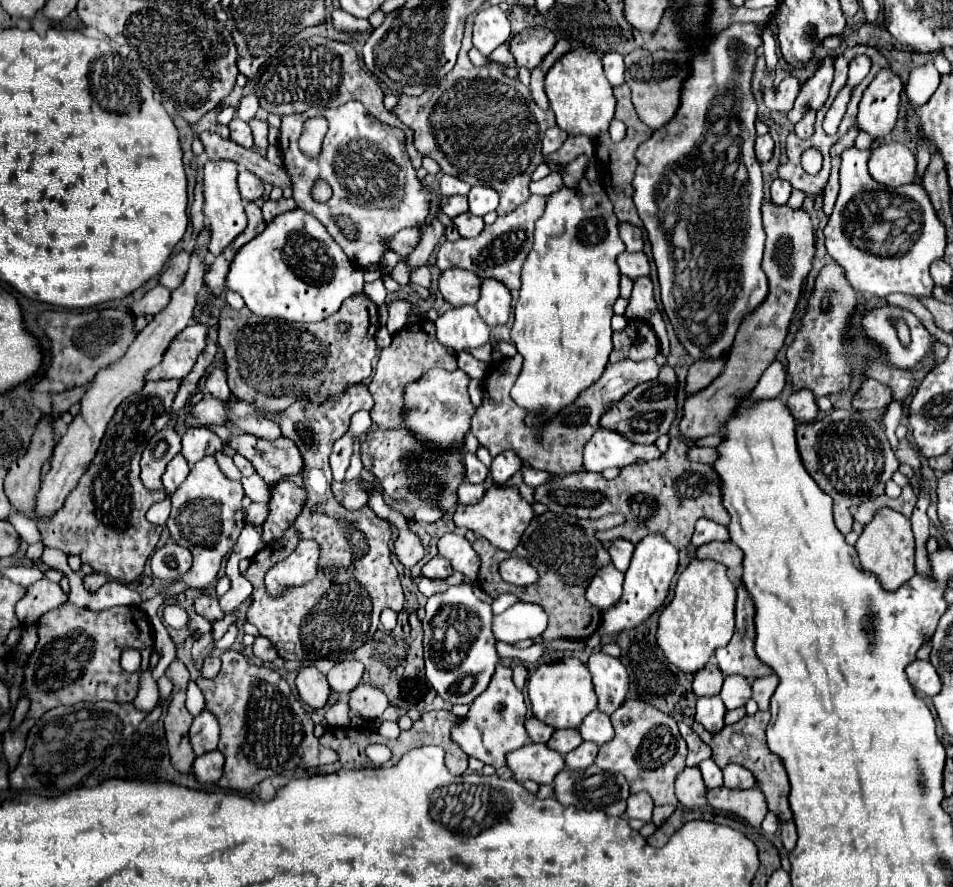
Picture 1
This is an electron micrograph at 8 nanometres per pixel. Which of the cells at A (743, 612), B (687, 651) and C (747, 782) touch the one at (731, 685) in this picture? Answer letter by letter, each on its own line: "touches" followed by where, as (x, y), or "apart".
A: touches (738, 674)
B: apart
C: apart

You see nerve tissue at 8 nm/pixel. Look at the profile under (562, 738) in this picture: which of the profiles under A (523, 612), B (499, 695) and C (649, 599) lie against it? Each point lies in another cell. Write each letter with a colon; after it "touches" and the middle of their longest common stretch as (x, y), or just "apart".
A: apart
B: apart
C: apart

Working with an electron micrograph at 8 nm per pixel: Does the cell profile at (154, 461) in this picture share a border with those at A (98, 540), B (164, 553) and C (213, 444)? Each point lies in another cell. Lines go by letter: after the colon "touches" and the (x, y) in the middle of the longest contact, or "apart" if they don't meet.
A: touches (140, 459)
B: apart
C: touches (180, 441)

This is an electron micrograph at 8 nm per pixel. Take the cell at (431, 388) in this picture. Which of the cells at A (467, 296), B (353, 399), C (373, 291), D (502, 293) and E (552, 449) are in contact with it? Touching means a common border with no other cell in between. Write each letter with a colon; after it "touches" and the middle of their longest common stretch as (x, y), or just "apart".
A: apart
B: apart
C: apart
D: apart
E: touches (471, 419)

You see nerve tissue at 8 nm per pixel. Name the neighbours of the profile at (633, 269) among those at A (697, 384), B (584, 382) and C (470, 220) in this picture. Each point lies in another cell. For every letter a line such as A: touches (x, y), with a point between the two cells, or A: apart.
A: apart
B: touches (616, 262)
C: apart

